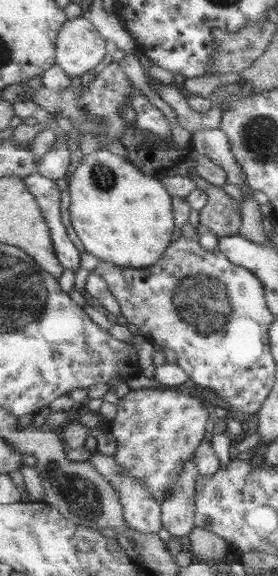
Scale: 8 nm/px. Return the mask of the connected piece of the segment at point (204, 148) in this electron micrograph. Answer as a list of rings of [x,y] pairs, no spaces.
[[[203,129],[192,134],[190,144],[192,154],[208,155],[214,163],[228,173],[228,183],[242,186],[247,175],[238,163],[226,133],[220,129]]]

